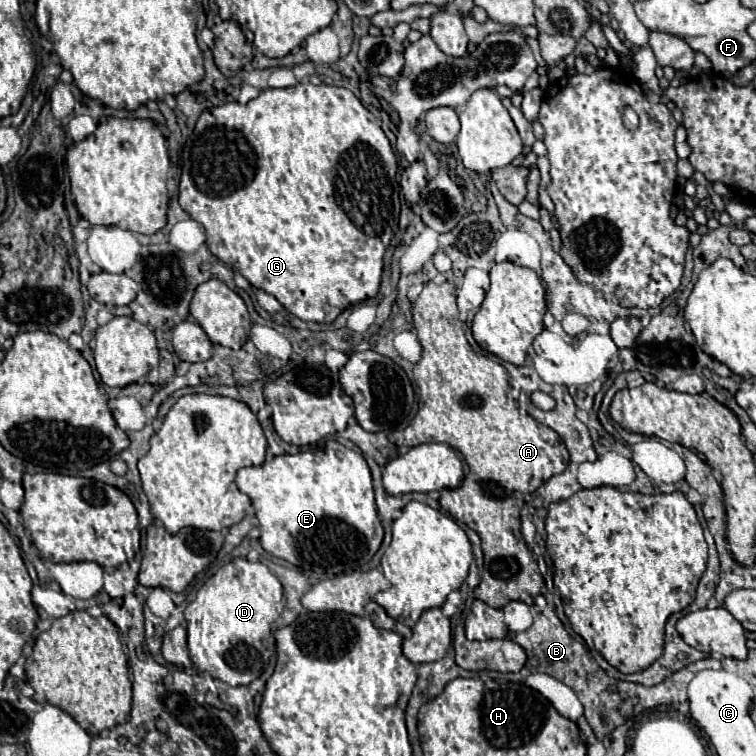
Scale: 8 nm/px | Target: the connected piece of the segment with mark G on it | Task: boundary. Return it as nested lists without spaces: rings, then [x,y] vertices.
[[[298,83],[286,89],[264,89],[256,99],[242,105],[238,101],[224,103],[204,111],[196,123],[194,133],[188,137],[182,151],[182,179],[180,179],[180,207],[206,229],[208,249],[230,269],[242,273],[256,289],[274,295],[292,315],[302,321],[332,323],[346,307],[366,301],[378,293],[382,275],[384,251],[398,229],[400,215],[400,185],[396,181],[398,161],[388,137],[384,135],[378,119],[358,101],[358,97],[344,87]]]

